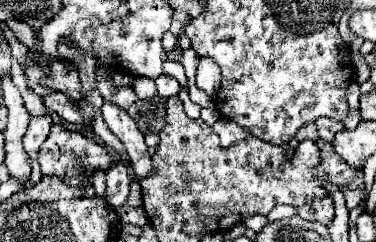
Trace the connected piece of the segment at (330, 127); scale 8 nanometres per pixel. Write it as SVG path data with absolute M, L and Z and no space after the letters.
M320 117L316 121L316 131L318 131L318 137L322 141L332 141L336 133L344 131L344 123L342 121L336 121L336 119L328 119L328 117Z

